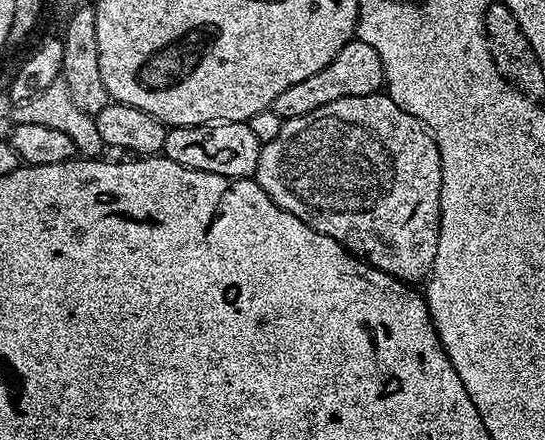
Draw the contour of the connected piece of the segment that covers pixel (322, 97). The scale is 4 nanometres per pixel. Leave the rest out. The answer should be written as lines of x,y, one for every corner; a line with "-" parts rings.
354,38
339,50
335,60
326,68
300,81
299,84
292,85
286,92
281,92
273,101
271,109
284,121
295,119
333,100
378,93
384,85
384,80
383,66
375,48
368,47
367,44

